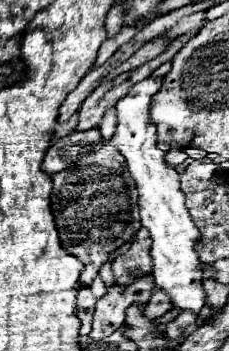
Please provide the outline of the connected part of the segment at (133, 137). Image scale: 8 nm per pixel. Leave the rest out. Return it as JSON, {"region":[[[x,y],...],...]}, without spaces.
{"region":[[[146,78],[138,84],[132,86],[128,96],[124,96],[116,104],[116,114],[118,114],[118,126],[116,134],[110,140],[122,156],[128,162],[128,170],[132,178],[136,180],[138,192],[140,192],[140,216],[142,216],[142,226],[150,230],[152,238],[152,260],[154,260],[154,284],[158,290],[164,290],[170,298],[172,304],[182,308],[182,310],[192,310],[200,314],[200,310],[206,306],[206,292],[202,286],[202,270],[204,264],[198,258],[196,244],[200,244],[200,230],[196,228],[188,208],[186,208],[186,196],[180,188],[180,176],[164,160],[164,150],[158,146],[158,136],[156,136],[156,126],[150,120],[150,104],[152,96],[158,92],[162,80]]]}

